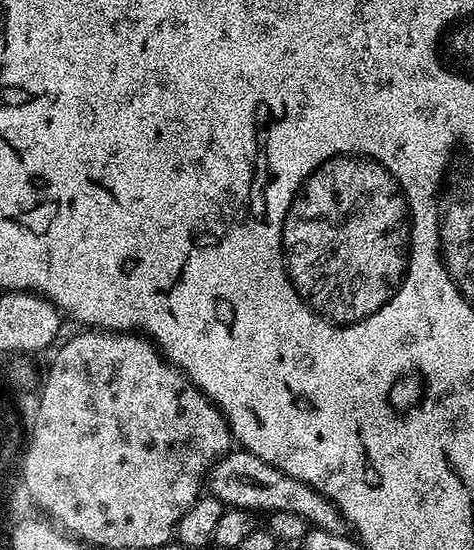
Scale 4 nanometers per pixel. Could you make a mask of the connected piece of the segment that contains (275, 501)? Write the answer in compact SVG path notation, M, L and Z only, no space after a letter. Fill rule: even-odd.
M241 448L231 449L229 454L219 458L208 471L208 494L222 502L223 507L251 512L292 512L293 515L305 518L316 530L346 534L348 527L342 513L332 500L328 500L318 490L314 490L304 480L296 480L296 476L288 476L280 472L280 468L272 468L260 456Z

